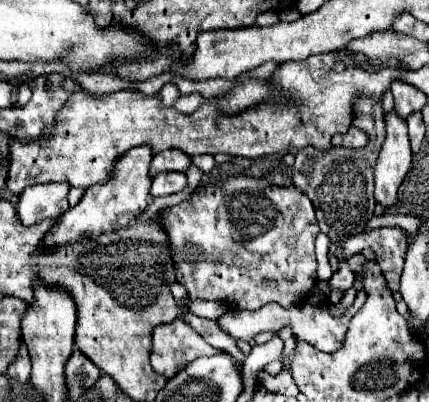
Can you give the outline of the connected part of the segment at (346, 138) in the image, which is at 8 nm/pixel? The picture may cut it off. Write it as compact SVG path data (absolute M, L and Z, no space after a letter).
M351 126L347 134L335 134L333 136L333 144L345 146L345 148L363 148L363 146L367 146L367 142L369 142L369 136L355 126Z

